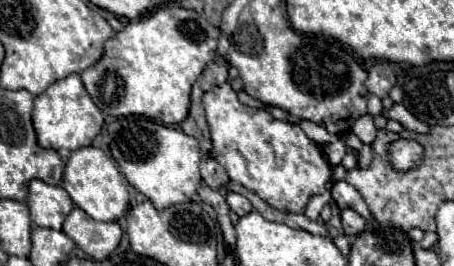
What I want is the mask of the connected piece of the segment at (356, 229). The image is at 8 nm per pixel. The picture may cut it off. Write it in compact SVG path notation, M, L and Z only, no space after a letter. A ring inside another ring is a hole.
M345 209L341 213L341 223L347 237L357 237L365 231L365 219L359 213L353 213L351 209Z

